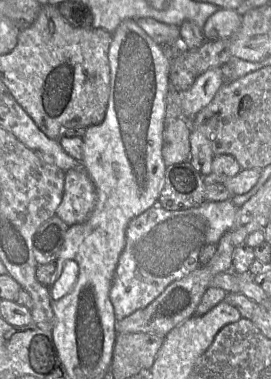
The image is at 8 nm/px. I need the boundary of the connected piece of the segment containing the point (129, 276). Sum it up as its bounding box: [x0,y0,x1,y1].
[109,198,238,321]

